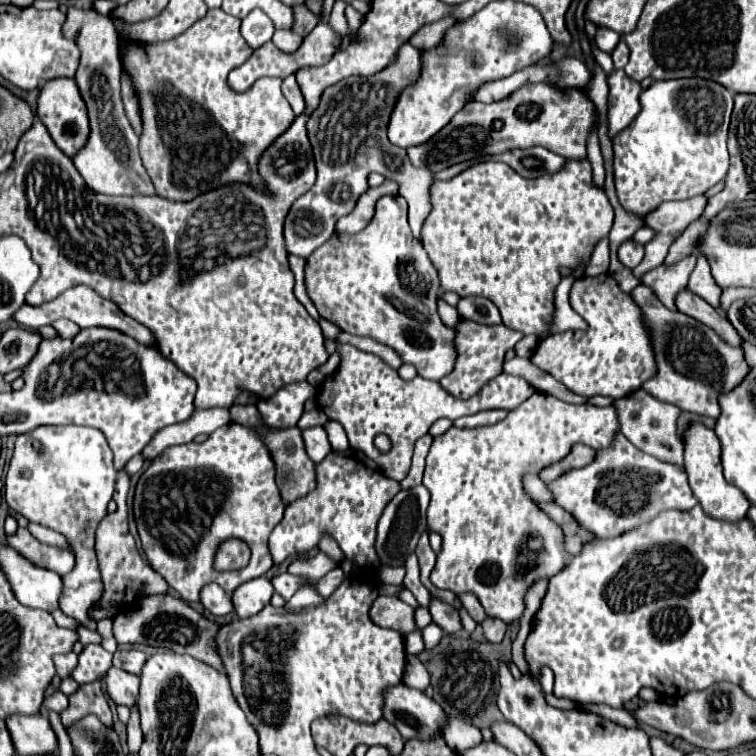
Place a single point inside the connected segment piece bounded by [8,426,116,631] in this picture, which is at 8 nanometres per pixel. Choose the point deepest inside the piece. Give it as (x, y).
(62, 477)

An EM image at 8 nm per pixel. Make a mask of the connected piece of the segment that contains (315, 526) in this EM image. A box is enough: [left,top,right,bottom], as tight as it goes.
[268,450,400,568]

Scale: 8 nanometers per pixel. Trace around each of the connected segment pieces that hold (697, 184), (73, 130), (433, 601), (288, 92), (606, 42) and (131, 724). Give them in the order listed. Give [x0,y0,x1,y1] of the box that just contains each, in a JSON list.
[[614,78,732,218],[38,78,88,156],[428,596,462,634],[282,76,304,114],[596,28,620,54],[128,704,142,754]]

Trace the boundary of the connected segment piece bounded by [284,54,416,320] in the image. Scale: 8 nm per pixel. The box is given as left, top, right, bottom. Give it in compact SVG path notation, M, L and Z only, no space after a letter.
M398 54L392 64L368 78L348 78L328 86L322 94L320 106L308 118L306 130L314 150L318 178L310 192L302 194L292 204L284 222L284 240L288 254L296 254L288 260L290 270L294 274L294 294L314 320L320 320L320 314L306 292L306 260L298 256L310 256L320 244L324 244L332 236L336 220L352 212L356 200L368 188L370 172L378 172L384 178L402 180L406 176L406 164L412 164L406 150L388 144L386 138L388 116L392 114L396 96L406 84L416 80L416 76L410 76L410 70L402 68L404 62L400 62Z

